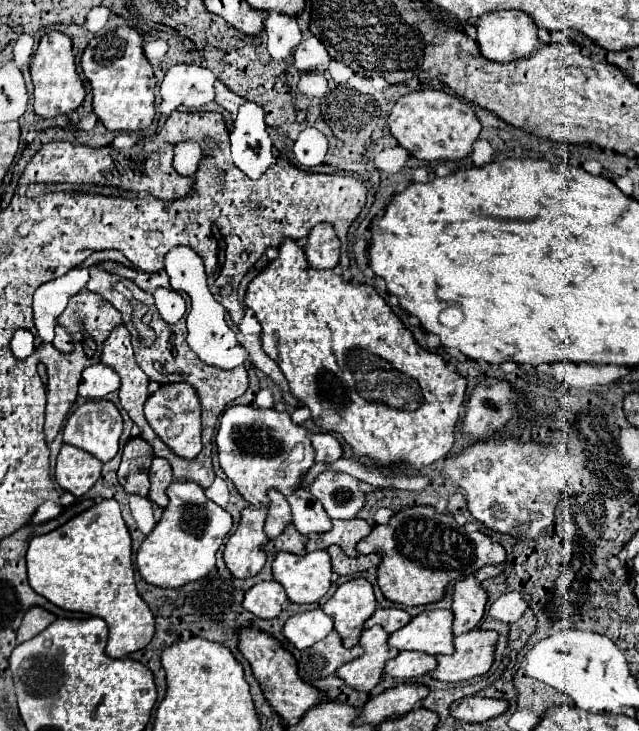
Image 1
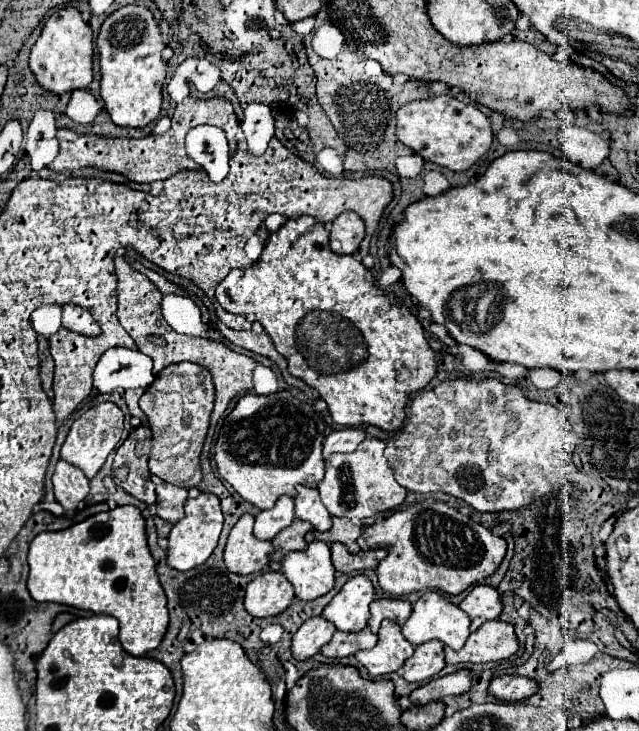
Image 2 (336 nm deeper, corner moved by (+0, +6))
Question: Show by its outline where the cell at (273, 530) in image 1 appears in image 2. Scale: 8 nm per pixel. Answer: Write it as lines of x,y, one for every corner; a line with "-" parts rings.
280,496
270,510
262,510
256,516
254,534
260,540
272,540
280,530
288,528
294,520
294,500
290,496

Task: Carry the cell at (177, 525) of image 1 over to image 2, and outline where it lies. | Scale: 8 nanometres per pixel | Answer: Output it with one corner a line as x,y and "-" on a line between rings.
198,494
196,498
188,498
184,504
186,516
174,524
174,528
168,534
168,556
166,562
174,570
192,570
200,564
204,564
210,554
214,552
218,544
218,536
222,532
222,510
220,510
220,500
212,494

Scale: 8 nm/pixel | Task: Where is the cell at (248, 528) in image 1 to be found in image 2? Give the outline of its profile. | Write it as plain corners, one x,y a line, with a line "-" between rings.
242,514
228,534
224,562
234,574
254,574
268,564
268,554
272,554
272,544
262,542
254,536
254,516

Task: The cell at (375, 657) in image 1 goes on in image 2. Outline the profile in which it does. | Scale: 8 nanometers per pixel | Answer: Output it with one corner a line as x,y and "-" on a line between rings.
382,620
378,630
378,644
370,650
360,650
354,656
370,672
370,676
382,676
396,672
412,654
414,646
402,636
400,626
392,620

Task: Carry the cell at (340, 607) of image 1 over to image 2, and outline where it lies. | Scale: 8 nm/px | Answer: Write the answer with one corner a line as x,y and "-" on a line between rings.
352,576
324,608
322,616
342,632
358,632
368,624
368,606
372,600
372,582
366,576

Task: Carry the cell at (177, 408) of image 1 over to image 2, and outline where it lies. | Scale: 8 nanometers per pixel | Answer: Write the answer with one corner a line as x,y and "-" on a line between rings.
194,362
166,366
140,398
140,408
148,416
152,448
148,456
150,472
170,484
192,488
202,480
200,452
208,432
208,418
214,406
214,384
206,368

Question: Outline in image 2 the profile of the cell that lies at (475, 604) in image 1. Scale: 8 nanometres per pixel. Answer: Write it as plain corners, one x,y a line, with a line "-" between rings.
476,584
468,596
460,602
460,608
470,618
470,630
478,630
484,622
496,620
502,612
502,600
496,588
488,584

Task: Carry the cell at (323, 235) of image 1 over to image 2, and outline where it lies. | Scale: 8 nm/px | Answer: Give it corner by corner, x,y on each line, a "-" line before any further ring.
342,212
330,224
330,250
336,254
352,254
364,238
364,224
356,212

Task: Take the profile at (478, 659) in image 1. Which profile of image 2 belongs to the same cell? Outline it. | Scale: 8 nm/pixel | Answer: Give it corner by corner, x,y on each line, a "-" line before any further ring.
492,620
482,624
476,632
472,632
462,650
444,648
446,664
478,664
478,662
494,662
504,660
516,654
518,640
514,634
514,626
502,620

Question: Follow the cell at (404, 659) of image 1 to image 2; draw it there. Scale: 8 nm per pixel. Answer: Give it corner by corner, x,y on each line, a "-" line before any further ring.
434,640
416,646
416,652
402,666
402,676
408,682
418,682
418,684
434,678
446,666
442,648
444,644

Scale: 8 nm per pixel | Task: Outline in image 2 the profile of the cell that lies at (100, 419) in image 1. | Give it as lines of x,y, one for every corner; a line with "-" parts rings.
102,402
86,410
80,418
76,418
70,426
70,432
66,436
66,442
62,444
60,458
66,462
78,466
88,478
94,478
102,464
106,462
108,454
114,450
114,446
120,442
122,432
124,432
124,414
114,402

